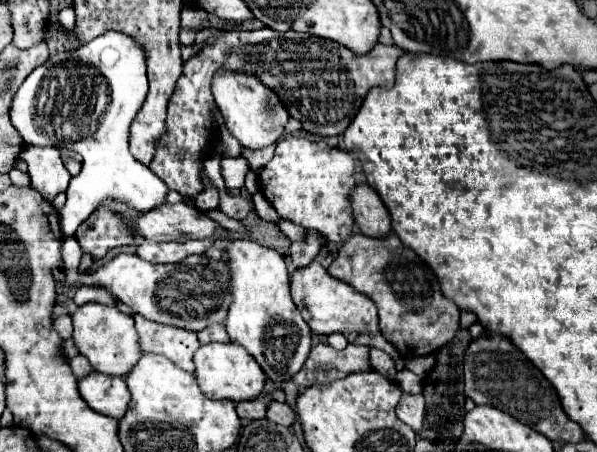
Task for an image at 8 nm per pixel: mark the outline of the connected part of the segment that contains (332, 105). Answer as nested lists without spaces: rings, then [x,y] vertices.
[[[262,28],[262,30],[226,30],[220,34],[220,38],[216,40],[208,40],[202,44],[200,52],[196,56],[192,56],[188,62],[184,62],[184,70],[182,76],[176,82],[176,90],[168,102],[168,118],[166,118],[166,134],[160,136],[156,140],[156,154],[150,162],[150,170],[162,180],[166,182],[166,186],[170,190],[180,192],[182,196],[190,196],[194,198],[196,194],[200,194],[200,190],[204,188],[202,182],[202,162],[206,156],[210,156],[212,152],[212,140],[214,140],[214,110],[216,110],[216,102],[212,98],[212,78],[216,72],[220,70],[230,70],[230,72],[246,72],[252,74],[254,78],[258,78],[264,86],[270,86],[270,90],[280,98],[280,102],[284,104],[284,108],[288,110],[288,114],[296,120],[302,122],[302,130],[308,134],[316,134],[316,136],[338,136],[342,134],[348,124],[352,122],[352,118],[356,116],[356,112],[362,106],[364,96],[368,94],[368,90],[372,86],[382,86],[382,88],[392,88],[394,86],[394,72],[396,72],[396,60],[402,56],[404,52],[398,46],[384,46],[384,44],[376,44],[368,54],[354,54],[352,50],[330,42],[330,40],[322,40],[318,36],[310,36],[310,34],[302,34],[302,32],[276,32],[270,28]]]

